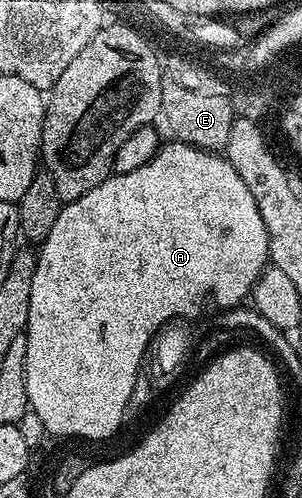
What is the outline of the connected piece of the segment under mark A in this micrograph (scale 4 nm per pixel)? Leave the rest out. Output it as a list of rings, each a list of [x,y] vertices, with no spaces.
[[[178,141],[164,142],[155,156],[141,169],[124,175],[112,174],[101,185],[89,189],[79,199],[60,206],[59,216],[53,229],[41,243],[37,251],[38,263],[32,279],[32,296],[29,300],[29,315],[25,334],[27,337],[27,401],[30,410],[41,417],[45,429],[52,436],[72,435],[75,439],[97,439],[104,441],[108,432],[116,432],[124,426],[123,414],[128,414],[127,391],[130,390],[129,377],[132,375],[137,357],[142,352],[143,342],[148,337],[160,334],[170,319],[195,319],[203,307],[230,309],[240,306],[255,288],[255,282],[263,274],[269,263],[267,230],[265,221],[249,193],[249,185],[233,169],[233,165],[219,153],[202,151]]]

